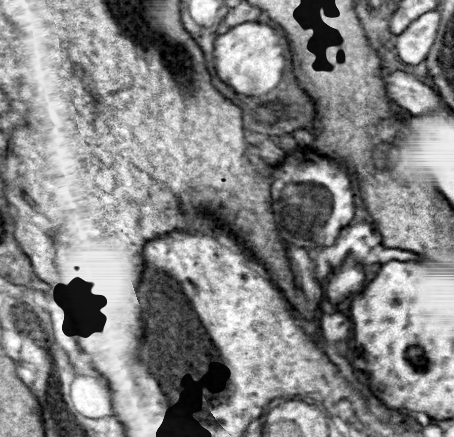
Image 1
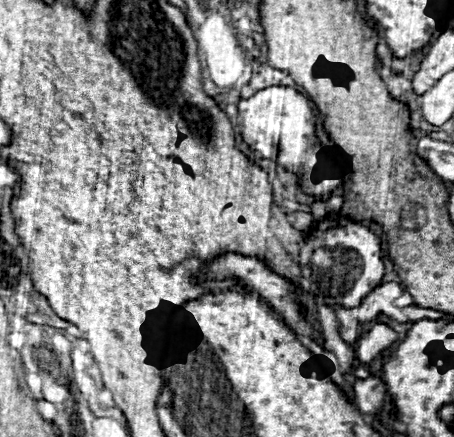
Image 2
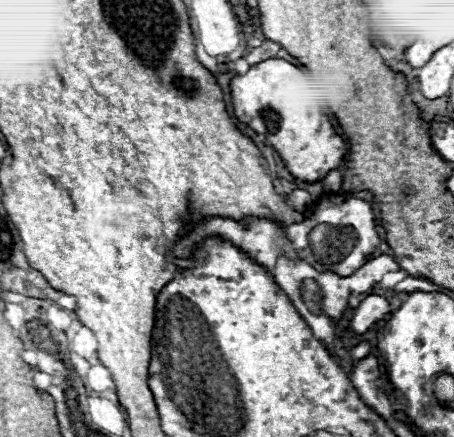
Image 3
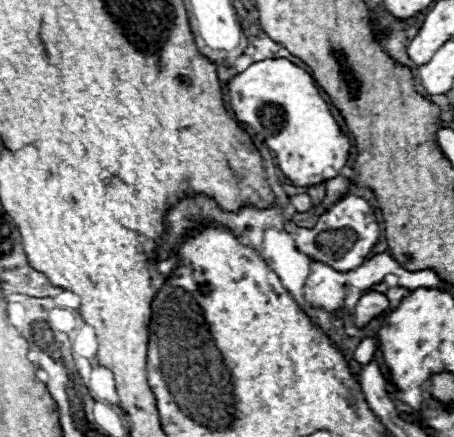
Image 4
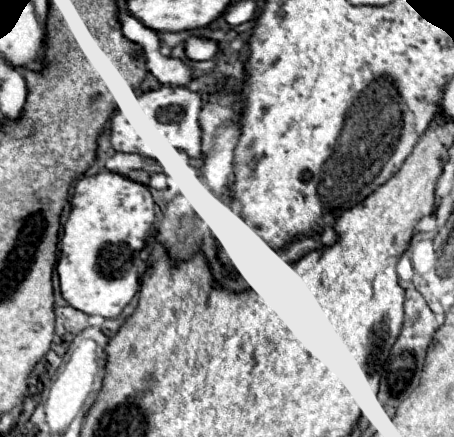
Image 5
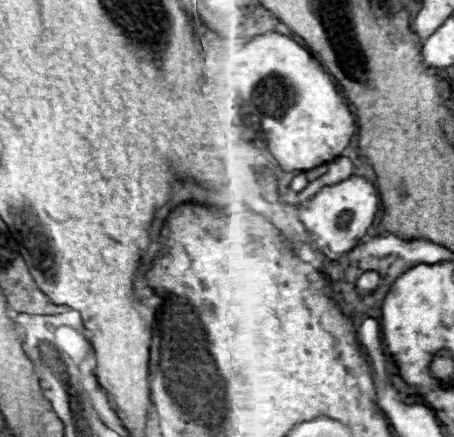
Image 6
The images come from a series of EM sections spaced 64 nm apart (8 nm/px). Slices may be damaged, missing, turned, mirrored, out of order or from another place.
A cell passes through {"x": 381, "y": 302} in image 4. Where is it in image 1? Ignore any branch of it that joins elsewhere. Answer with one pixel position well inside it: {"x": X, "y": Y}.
{"x": 407, "y": 306}

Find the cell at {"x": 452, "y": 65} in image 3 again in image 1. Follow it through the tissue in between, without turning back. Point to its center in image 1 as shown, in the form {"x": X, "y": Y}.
{"x": 413, "y": 45}

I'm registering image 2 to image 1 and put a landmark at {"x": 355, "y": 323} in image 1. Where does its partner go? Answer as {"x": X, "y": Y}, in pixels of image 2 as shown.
{"x": 387, "y": 385}

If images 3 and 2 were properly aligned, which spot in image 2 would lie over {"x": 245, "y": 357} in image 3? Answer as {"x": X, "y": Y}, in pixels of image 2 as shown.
{"x": 251, "y": 382}

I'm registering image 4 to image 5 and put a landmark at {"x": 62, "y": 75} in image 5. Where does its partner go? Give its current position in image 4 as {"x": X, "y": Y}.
{"x": 444, "y": 206}

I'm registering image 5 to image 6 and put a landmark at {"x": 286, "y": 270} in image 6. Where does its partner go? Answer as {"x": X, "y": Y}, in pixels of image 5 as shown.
{"x": 249, "y": 116}

